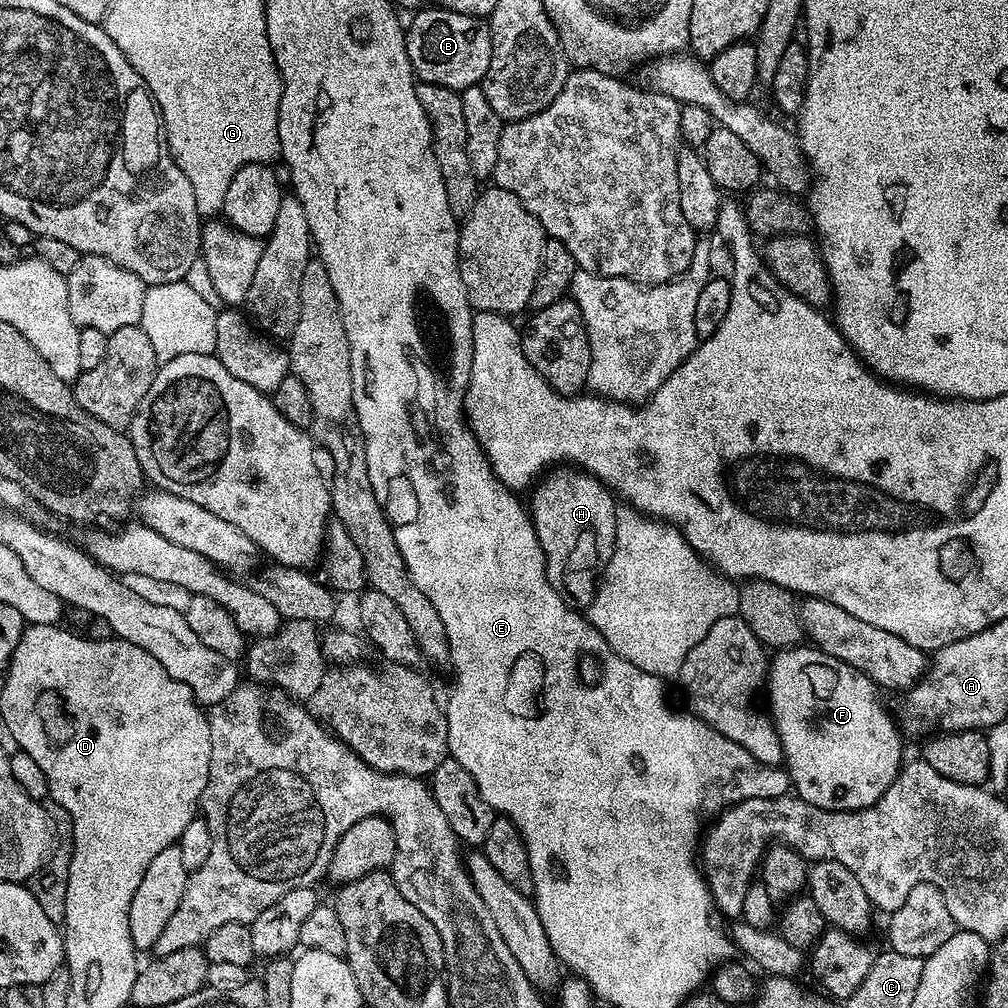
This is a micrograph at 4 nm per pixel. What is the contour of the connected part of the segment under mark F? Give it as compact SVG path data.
M815 646L804 647L777 651L771 657L766 681L766 696L768 692L768 704L772 707L770 719L784 747L783 767L799 799L825 812L857 812L886 794L900 773L904 744L891 714L880 701L881 689L868 675Z

